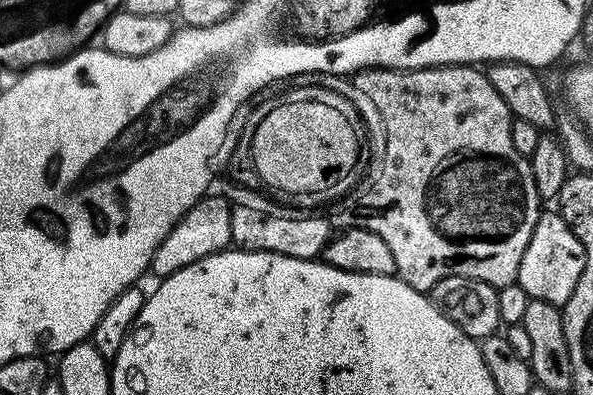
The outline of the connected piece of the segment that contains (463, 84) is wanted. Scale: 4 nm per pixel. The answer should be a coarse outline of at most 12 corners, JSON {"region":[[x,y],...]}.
{"region":[[474,65],[353,76],[397,278],[518,282],[540,200]]}

